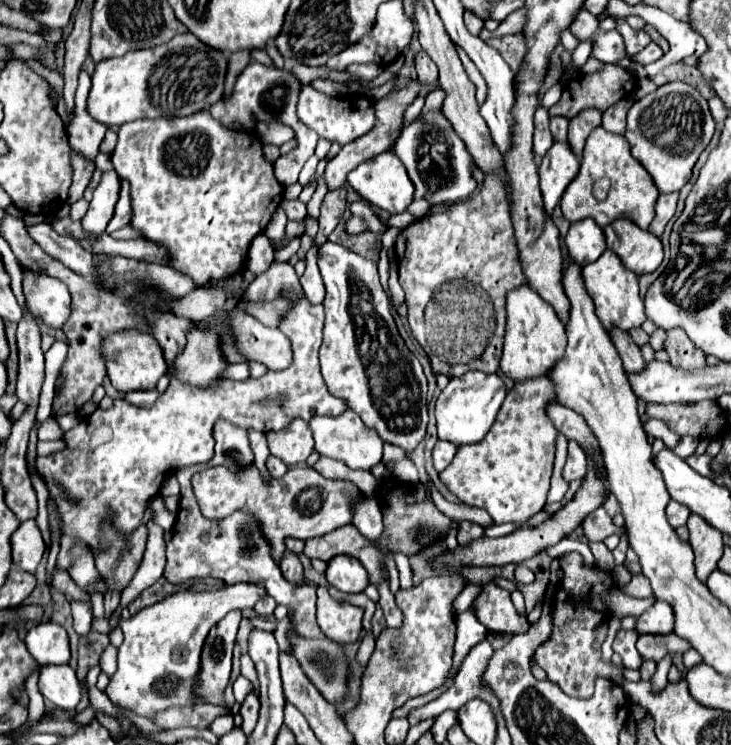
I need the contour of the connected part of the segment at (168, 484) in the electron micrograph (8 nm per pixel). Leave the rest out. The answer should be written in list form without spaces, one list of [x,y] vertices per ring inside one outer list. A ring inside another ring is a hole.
[[[171,475],[163,482],[160,494],[161,496],[165,496],[165,498],[180,494],[180,485],[175,475]]]

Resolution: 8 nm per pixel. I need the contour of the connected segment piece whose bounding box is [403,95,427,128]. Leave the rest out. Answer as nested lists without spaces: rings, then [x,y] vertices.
[[[427,95],[417,98],[415,102],[413,102],[413,104],[411,104],[409,108],[407,108],[405,112],[405,118],[404,118],[405,122],[403,124],[403,128],[405,128],[405,126],[408,126],[413,120],[413,118],[416,118],[418,116],[419,112],[423,108],[426,96]]]

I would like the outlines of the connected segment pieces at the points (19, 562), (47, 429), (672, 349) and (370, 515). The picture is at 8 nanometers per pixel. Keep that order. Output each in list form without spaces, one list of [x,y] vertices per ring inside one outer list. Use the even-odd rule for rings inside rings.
[[[27,520],[15,530],[11,546],[13,546],[13,564],[25,572],[35,572],[45,552],[45,542],[41,538],[35,520]]]
[[[49,416],[41,426],[39,426],[39,440],[59,440],[63,436],[63,430],[59,428],[57,420]]]
[[[673,328],[667,330],[667,342],[665,342],[665,350],[671,356],[671,364],[679,366],[683,370],[693,370],[693,368],[701,368],[705,366],[705,354],[703,350],[699,350],[689,336],[685,334],[683,328]]]
[[[361,498],[353,504],[353,526],[369,540],[377,540],[383,530],[381,508],[377,498]]]

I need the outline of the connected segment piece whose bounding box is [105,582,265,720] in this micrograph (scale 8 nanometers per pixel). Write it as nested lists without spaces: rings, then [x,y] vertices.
[[[235,584],[219,590],[179,590],[165,600],[139,610],[133,618],[119,618],[125,634],[119,646],[117,672],[111,676],[107,696],[121,708],[135,710],[139,716],[153,720],[159,710],[169,706],[187,706],[195,702],[191,690],[193,676],[199,672],[199,656],[209,630],[237,606],[253,608],[265,590],[255,584]]]

